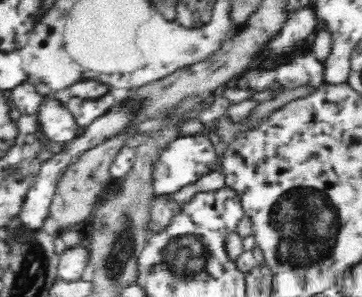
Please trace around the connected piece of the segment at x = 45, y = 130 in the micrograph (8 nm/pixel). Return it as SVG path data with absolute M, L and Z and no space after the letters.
M44 97L39 109L40 135L45 139L66 143L79 136L83 128L76 123L70 110L58 100Z

